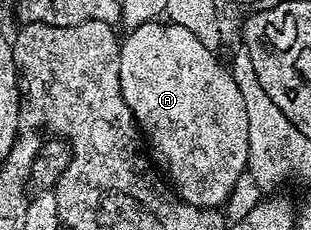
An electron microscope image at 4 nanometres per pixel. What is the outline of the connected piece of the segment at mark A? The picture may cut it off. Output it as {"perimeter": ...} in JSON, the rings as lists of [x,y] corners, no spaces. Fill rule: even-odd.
{"perimeter":[[[154,22],[151,24],[146,24],[144,26],[136,27],[132,32],[134,32],[131,36],[127,37],[125,40],[123,40],[123,43],[121,44],[121,93],[123,94],[123,98],[127,102],[127,106],[129,107],[129,110],[131,114],[135,117],[138,129],[143,133],[144,139],[147,141],[149,139],[149,144],[151,147],[153,147],[153,152],[155,155],[157,155],[157,160],[159,163],[161,163],[160,171],[162,173],[169,172],[169,180],[168,183],[172,185],[174,184],[177,189],[175,189],[176,195],[178,197],[181,197],[184,199],[185,203],[193,205],[194,208],[200,208],[202,210],[213,210],[216,209],[218,206],[216,204],[221,204],[225,200],[225,196],[229,196],[233,192],[233,180],[237,180],[243,173],[246,171],[248,166],[248,126],[247,126],[247,110],[245,108],[241,107],[241,96],[239,92],[239,88],[237,84],[234,84],[232,75],[227,74],[226,69],[225,72],[221,68],[217,68],[217,60],[215,57],[212,56],[211,53],[209,53],[209,48],[207,45],[208,43],[203,42],[202,37],[200,36],[193,36],[188,32],[187,30],[183,30],[182,28],[176,27],[176,26],[170,26],[168,23],[165,22]]]}

